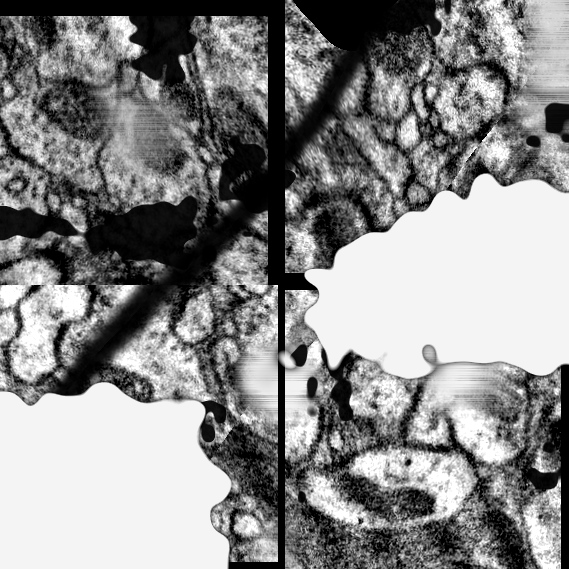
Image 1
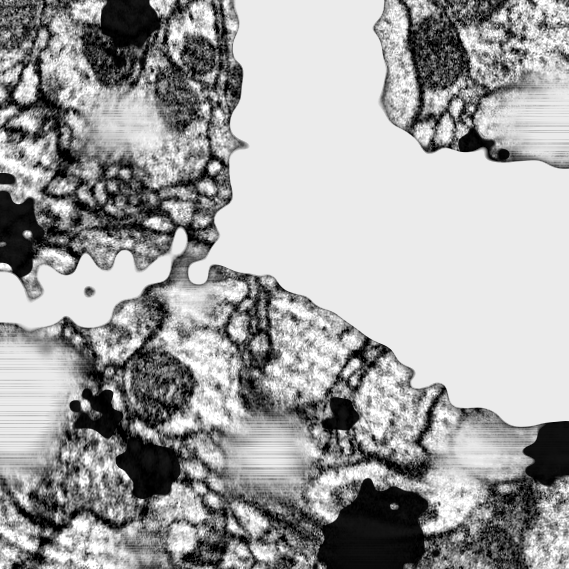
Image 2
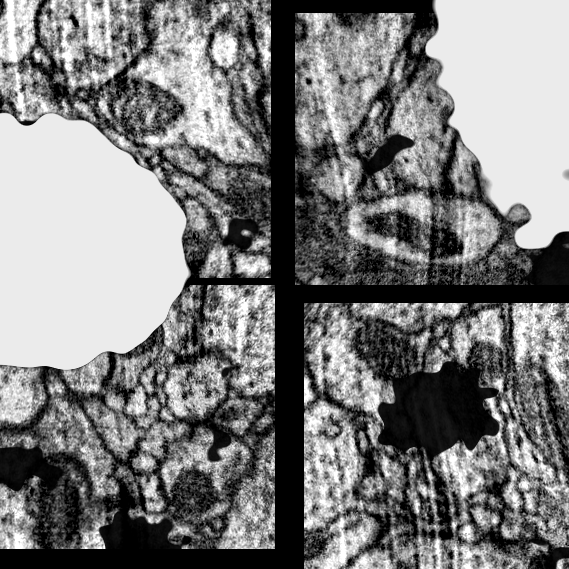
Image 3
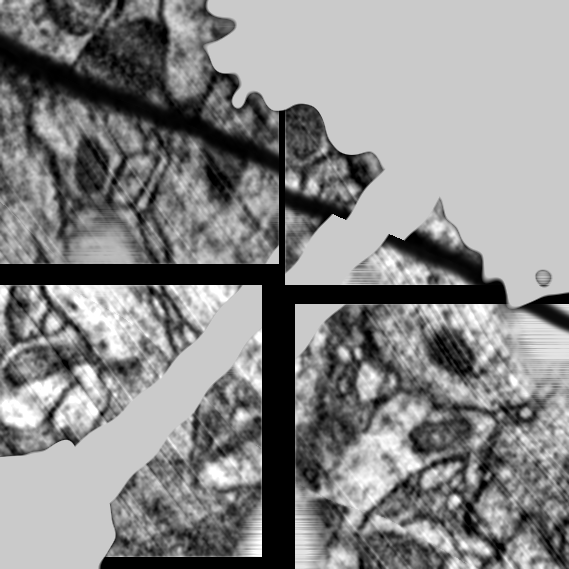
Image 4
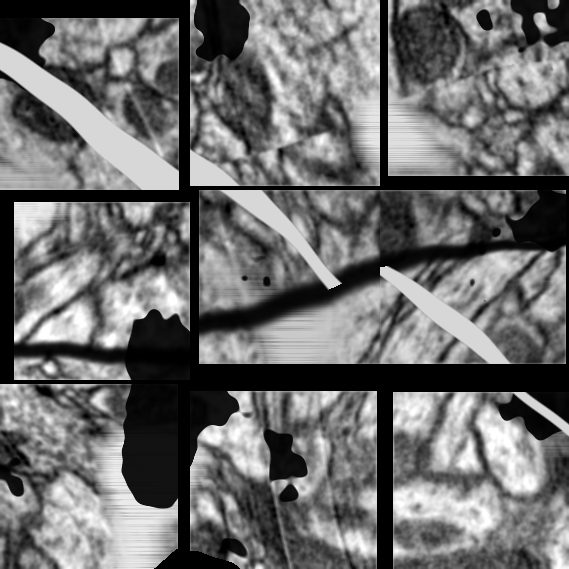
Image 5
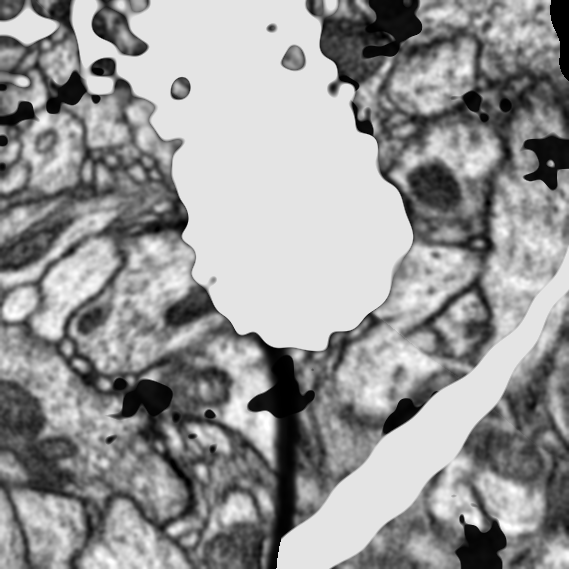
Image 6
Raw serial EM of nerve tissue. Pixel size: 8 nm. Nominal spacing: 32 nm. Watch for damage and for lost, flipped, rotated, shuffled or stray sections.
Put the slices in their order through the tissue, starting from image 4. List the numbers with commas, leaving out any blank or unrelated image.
4, 6, 5, 1, 3, 2

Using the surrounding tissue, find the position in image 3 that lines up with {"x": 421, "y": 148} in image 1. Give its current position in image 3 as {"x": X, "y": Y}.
{"x": 146, "y": 420}

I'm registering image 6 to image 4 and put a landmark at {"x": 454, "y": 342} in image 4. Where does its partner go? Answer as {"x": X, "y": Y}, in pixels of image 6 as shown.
{"x": 197, "y": 296}

